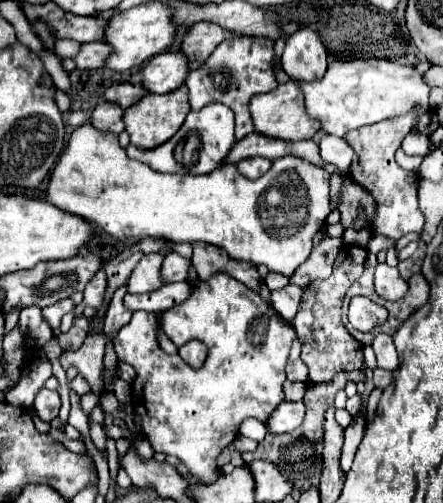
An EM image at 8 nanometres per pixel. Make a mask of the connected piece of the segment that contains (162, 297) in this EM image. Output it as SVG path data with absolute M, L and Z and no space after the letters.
M188 281L182 283L168 283L152 293L142 295L126 295L124 305L132 311L148 311L148 313L164 313L180 303L184 303L192 295L192 285Z

